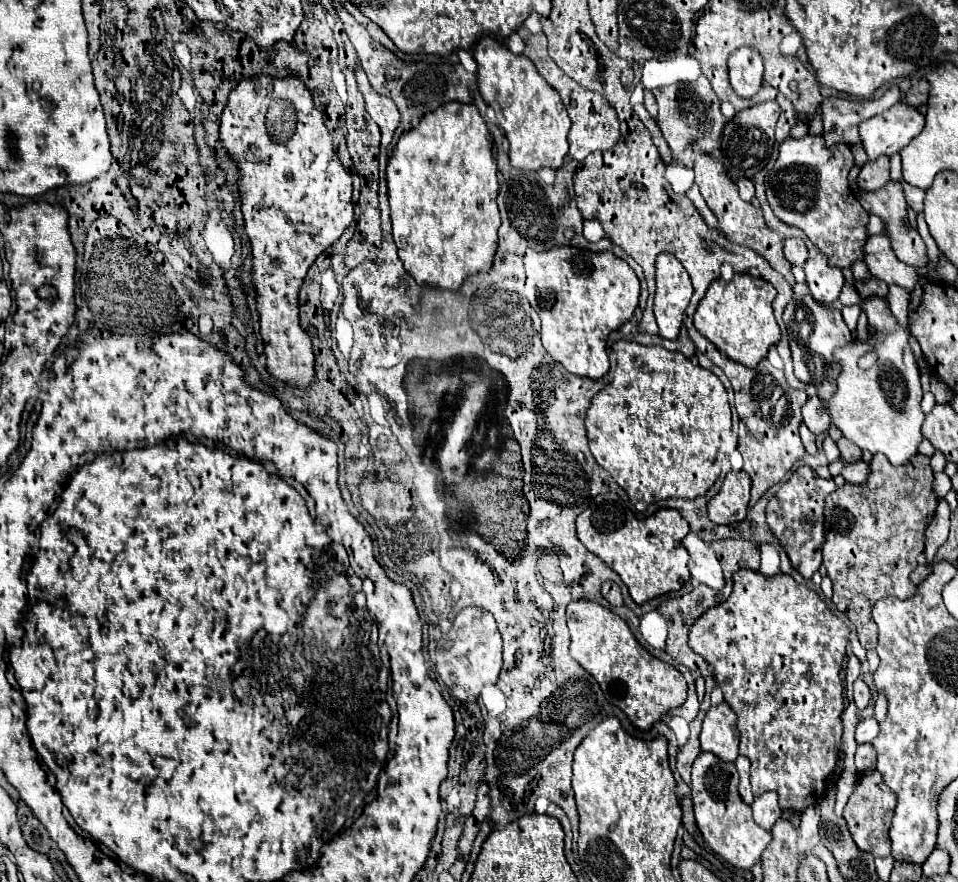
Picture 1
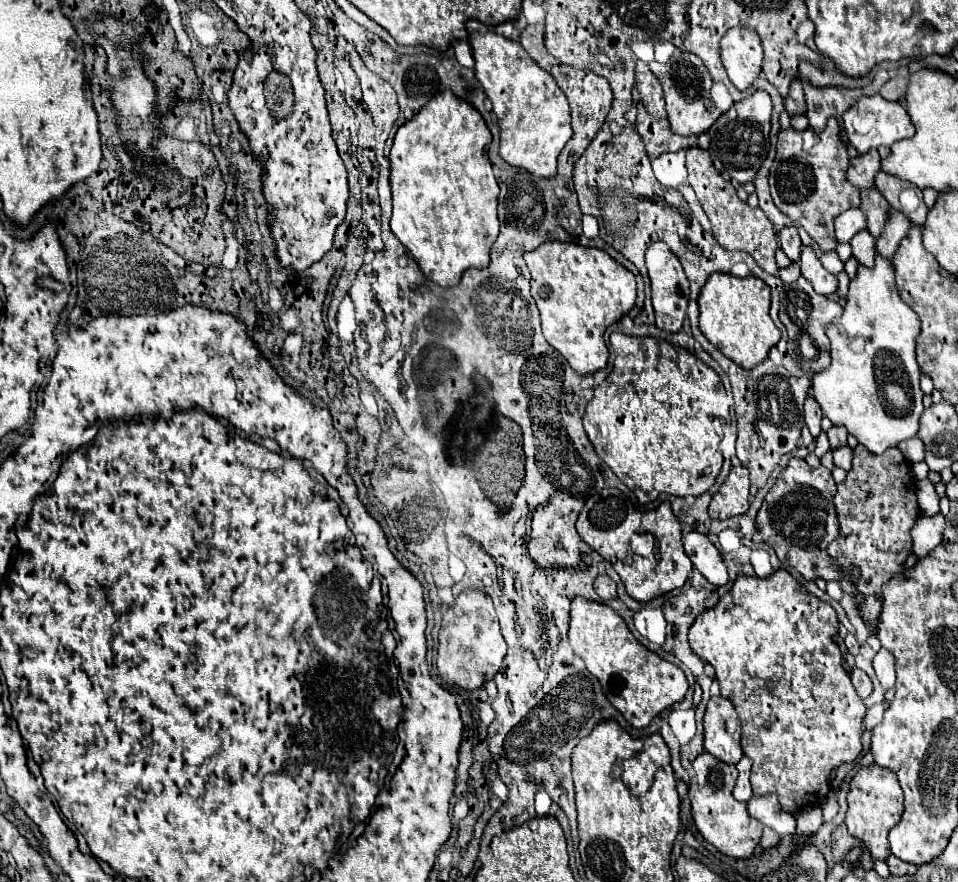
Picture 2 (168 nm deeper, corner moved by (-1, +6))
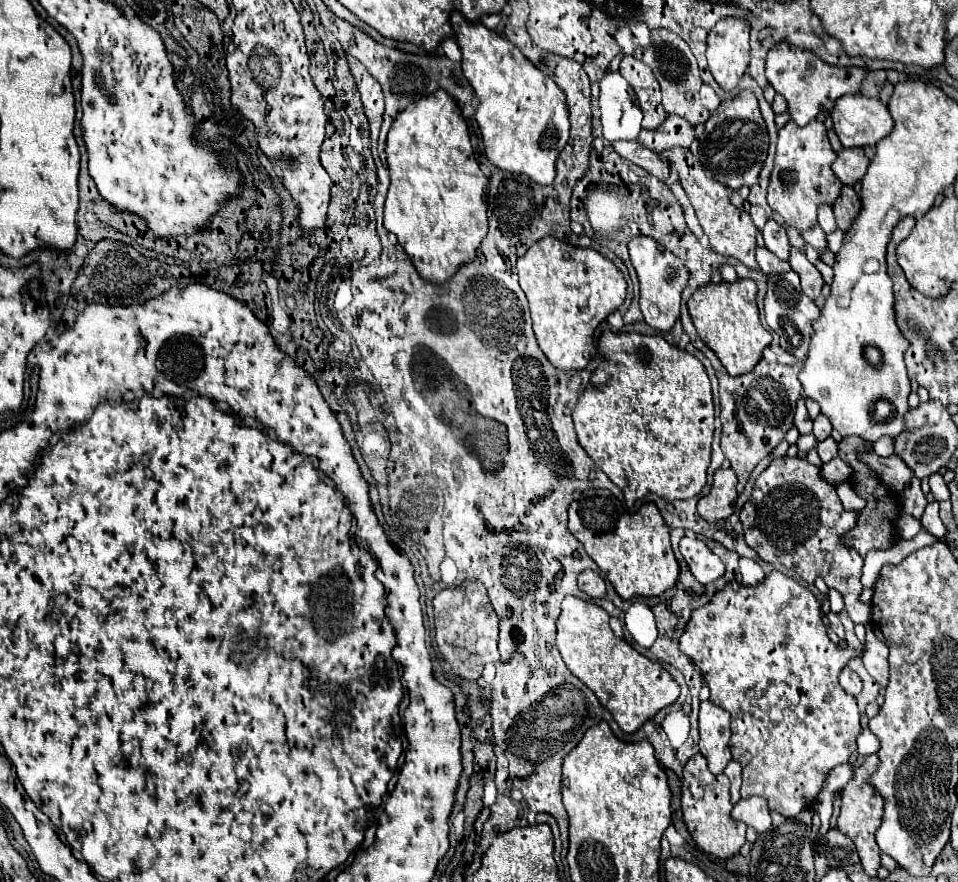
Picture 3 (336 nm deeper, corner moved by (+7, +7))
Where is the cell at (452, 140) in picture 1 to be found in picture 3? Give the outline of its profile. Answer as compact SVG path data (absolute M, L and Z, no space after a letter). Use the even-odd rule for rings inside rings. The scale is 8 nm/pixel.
M442 89L408 105L392 123L386 139L386 159L390 171L390 189L384 207L384 227L398 237L398 243L412 259L422 279L440 285L446 283L460 265L474 261L478 243L486 237L486 191L488 179L480 171L470 145L468 123L458 103Z

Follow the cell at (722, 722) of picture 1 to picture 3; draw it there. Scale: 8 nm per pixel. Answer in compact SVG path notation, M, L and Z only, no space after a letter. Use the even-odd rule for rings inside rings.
M702 701L700 703L700 753L708 759L708 769L714 775L722 773L724 767L732 761L728 743L730 743L730 713L714 705L712 701Z

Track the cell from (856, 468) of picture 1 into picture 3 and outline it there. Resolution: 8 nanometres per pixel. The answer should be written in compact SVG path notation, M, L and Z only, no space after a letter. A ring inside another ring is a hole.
M828 437L826 441L822 441L822 443L818 443L818 447L816 447L816 451L818 451L818 455L820 455L820 459L824 461L824 463L828 463L828 461L832 461L836 455L838 455L838 443L832 439L832 437Z

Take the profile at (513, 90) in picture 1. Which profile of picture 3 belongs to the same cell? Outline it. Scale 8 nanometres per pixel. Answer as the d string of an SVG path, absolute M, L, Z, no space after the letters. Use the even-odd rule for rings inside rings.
M454 11L450 15L450 23L454 27L456 41L462 51L462 71L480 101L478 109L476 109L476 121L482 131L486 157L490 159L490 163L494 163L502 171L524 173L540 185L550 185L556 175L554 161L556 161L558 153L564 149L564 145L568 141L568 129L570 129L564 93L548 75L544 75L538 67L534 67L520 53L520 49L514 43L510 43L508 39L500 37L498 33L486 29L480 23L476 25L476 23L466 21L458 11Z

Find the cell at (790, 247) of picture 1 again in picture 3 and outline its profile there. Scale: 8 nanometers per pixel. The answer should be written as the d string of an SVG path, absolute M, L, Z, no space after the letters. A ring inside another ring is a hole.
M768 219L768 223L762 229L762 235L764 235L764 241L766 241L766 249L772 251L782 261L786 261L788 253L790 253L790 243L788 243L786 229L782 225L778 225L774 219Z

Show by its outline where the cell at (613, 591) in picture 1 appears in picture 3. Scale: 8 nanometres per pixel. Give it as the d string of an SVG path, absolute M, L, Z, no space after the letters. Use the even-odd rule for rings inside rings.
M582 571L578 575L578 587L590 595L590 597L606 597L606 585L604 585L604 579L596 573L596 571Z

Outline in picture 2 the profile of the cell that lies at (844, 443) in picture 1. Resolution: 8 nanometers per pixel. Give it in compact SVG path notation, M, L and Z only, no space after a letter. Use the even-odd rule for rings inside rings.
M832 426L832 428L826 432L826 436L828 436L828 442L830 442L830 446L832 446L832 448L838 448L838 446L846 444L848 430L846 430L844 426Z

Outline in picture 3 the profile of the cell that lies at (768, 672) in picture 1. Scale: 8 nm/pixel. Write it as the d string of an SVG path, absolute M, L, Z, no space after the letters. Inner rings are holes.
M772 571L762 583L754 585L754 587L746 587L746 585L726 585L722 591L718 591L714 595L714 599L710 603L706 603L704 607L700 607L698 611L694 611L694 615L690 617L690 623L686 625L686 631L680 637L680 651L686 653L694 665L702 671L704 681L710 687L710 699L714 705L726 709L732 715L732 739L730 739L730 749L732 749L732 757L742 765L742 797L750 797L750 795L760 795L768 801L770 811L776 811L780 815L786 817L794 817L798 815L804 807L808 807L818 791L822 789L822 783L828 775L828 771L836 765L848 763L850 753L856 749L856 737L860 735L862 727L860 727L860 711L856 707L856 699L846 693L840 683L838 683L838 675L842 671L842 667L846 667L848 659L854 655L854 651L840 651L828 637L826 633L826 625L822 621L822 611L820 611L820 601L812 595L812 591L808 591L806 587L798 585L794 579L782 575L780 571Z

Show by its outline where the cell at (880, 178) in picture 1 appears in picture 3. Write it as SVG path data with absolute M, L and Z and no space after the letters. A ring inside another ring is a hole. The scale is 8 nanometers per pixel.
M842 149L838 153L838 159L832 163L832 169L844 185L854 185L866 175L868 165L870 161L864 149Z

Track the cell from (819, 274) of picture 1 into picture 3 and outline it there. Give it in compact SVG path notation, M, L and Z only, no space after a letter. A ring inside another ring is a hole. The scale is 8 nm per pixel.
M792 247L788 261L790 261L792 269L800 275L804 293L806 293L810 299L816 299L816 297L820 295L820 291L822 291L822 285L824 285L820 271L806 259L804 251L800 251L800 249L796 249L796 247Z

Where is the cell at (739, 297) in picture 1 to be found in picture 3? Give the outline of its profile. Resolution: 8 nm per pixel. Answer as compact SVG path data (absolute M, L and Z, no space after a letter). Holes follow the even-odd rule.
M738 279L734 283L708 283L688 299L688 311L700 339L716 353L730 375L752 371L754 365L760 361L764 347L768 347L772 341L772 335L764 331L758 319L756 293L758 287L754 281Z

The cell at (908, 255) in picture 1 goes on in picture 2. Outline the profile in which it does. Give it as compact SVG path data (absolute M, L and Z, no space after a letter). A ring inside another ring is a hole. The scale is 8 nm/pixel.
M878 188L860 190L860 210L866 214L866 230L878 238L888 220L888 202Z

